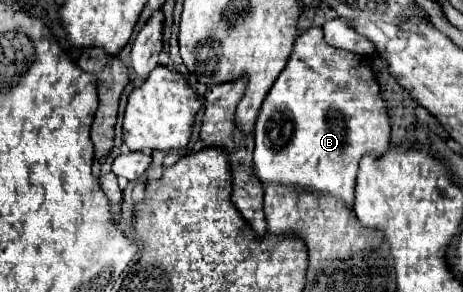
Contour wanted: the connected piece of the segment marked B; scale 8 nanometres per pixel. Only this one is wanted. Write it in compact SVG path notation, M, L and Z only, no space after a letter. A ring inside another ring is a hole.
M310 27L300 33L284 71L264 97L254 135L254 167L262 185L286 183L290 187L330 193L352 207L360 157L366 153L380 155L390 147L390 115L380 97L380 87L370 69L370 61L362 55L330 47L324 41L322 27Z

